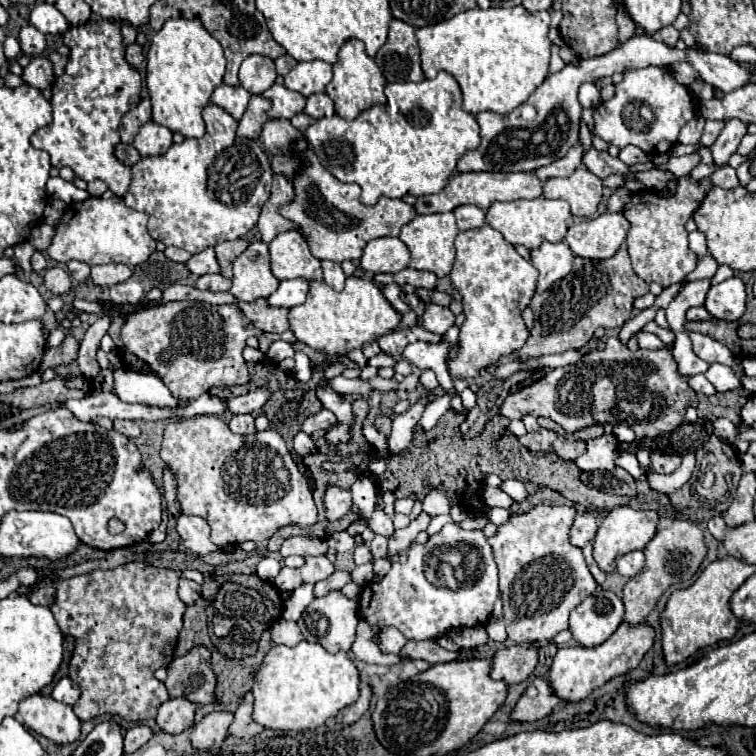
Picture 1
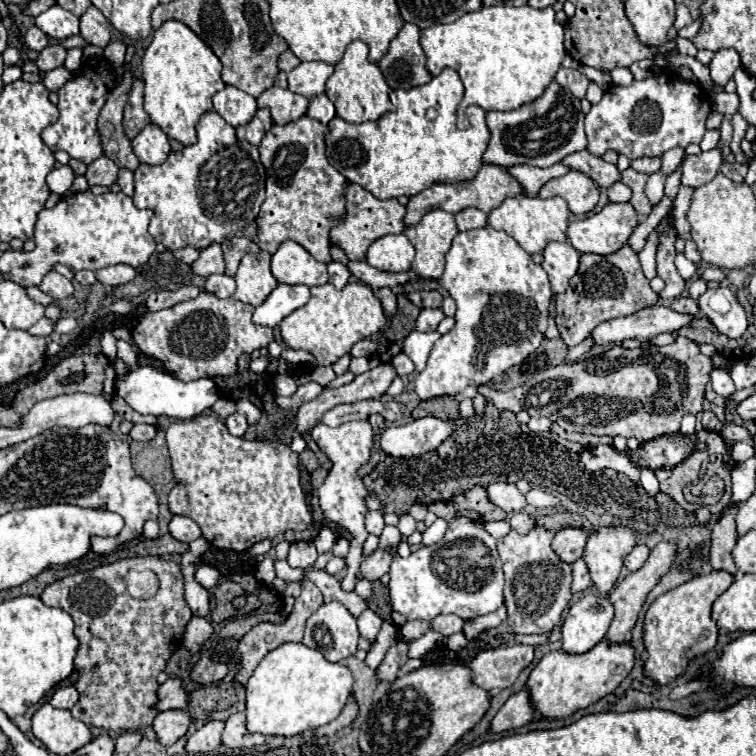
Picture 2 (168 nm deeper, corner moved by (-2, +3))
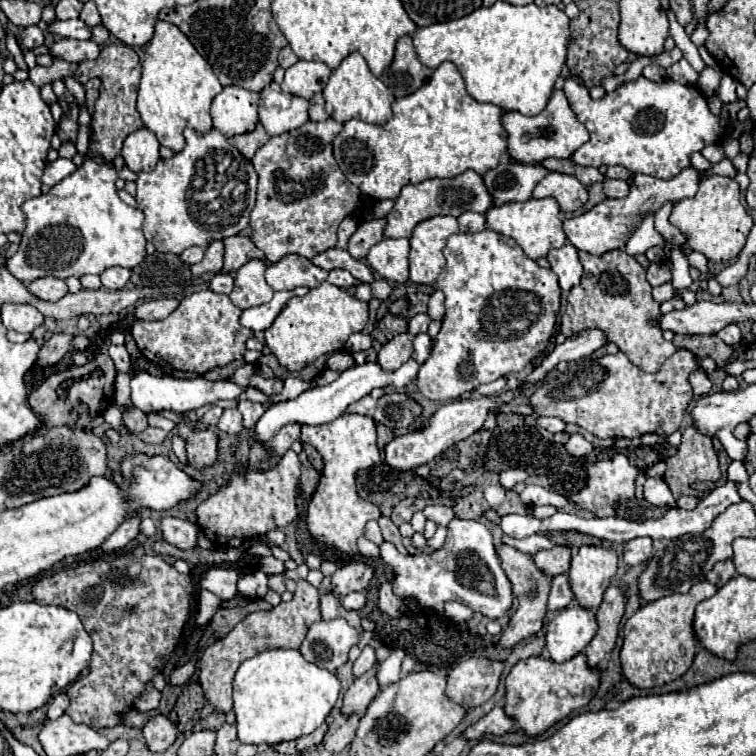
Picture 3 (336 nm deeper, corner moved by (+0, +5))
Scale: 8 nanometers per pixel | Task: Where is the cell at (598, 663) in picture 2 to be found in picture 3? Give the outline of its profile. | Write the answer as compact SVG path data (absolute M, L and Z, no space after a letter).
M580 653L566 663L554 663L544 657L528 657L518 661L506 677L506 705L504 711L512 717L520 731L530 737L542 735L548 727L568 717L572 711L590 703L600 685L600 671L586 667L586 655Z

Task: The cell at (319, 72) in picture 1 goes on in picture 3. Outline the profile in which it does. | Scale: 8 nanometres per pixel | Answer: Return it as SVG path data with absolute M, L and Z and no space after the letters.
M298 61L290 69L286 69L286 75L280 87L284 93L310 99L314 93L326 87L330 73L332 71L328 69L328 65L320 61Z

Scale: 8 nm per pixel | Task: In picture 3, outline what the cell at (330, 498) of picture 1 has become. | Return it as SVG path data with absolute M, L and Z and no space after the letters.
M346 413L326 425L302 425L302 443L310 443L324 459L318 489L312 495L306 513L306 525L312 535L312 543L318 547L332 549L344 555L356 555L356 541L364 533L364 525L370 519L380 517L380 509L358 497L356 473L380 463L380 451L376 445L376 423L366 415Z

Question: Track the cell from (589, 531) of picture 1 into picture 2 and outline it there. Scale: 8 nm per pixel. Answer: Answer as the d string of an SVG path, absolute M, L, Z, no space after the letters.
M562 527L552 541L552 549L556 551L556 555L560 555L562 561L574 563L576 559L582 557L586 541L588 541L586 529L582 529L582 527Z

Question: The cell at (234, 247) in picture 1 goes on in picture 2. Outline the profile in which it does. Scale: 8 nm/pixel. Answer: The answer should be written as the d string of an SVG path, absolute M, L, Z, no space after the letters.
M232 237L222 243L222 251L224 251L224 261L226 261L226 275L234 277L242 255L250 253L250 251L256 253L258 245L248 237Z

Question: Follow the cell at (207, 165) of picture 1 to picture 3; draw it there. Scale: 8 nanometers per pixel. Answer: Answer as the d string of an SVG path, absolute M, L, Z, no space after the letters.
M212 129L206 135L198 135L196 131L184 131L186 147L170 159L160 159L158 165L150 173L140 173L136 179L136 201L138 209L144 213L144 235L160 253L180 255L184 249L198 245L208 247L214 239L226 239L230 235L238 235L250 219L250 211L256 201L256 181L258 175L250 161L242 157L238 149L234 149L228 139Z

